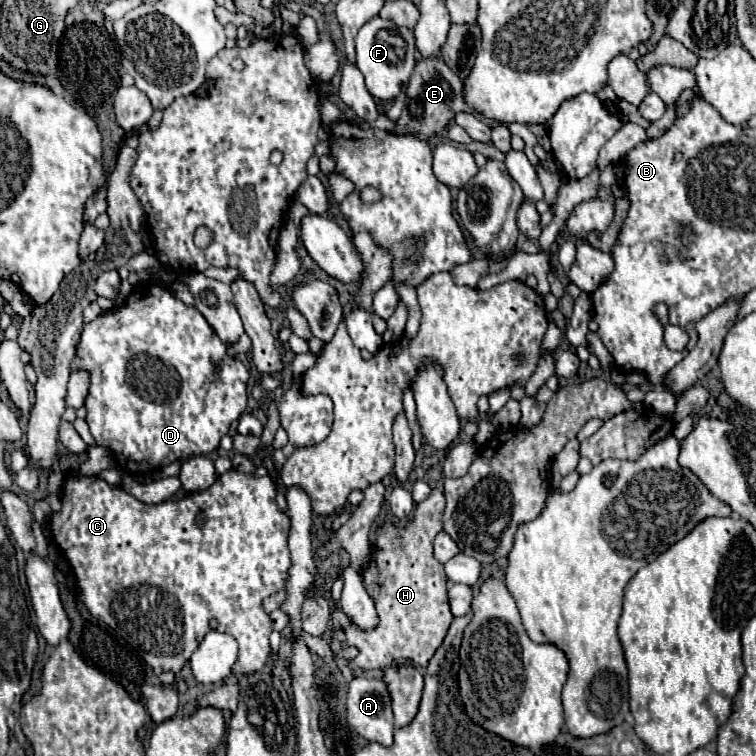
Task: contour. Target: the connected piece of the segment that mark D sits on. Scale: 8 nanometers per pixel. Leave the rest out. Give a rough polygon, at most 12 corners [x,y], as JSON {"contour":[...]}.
{"contour":[[156,284],[86,324],[86,422],[130,472],[220,446],[248,368]]}

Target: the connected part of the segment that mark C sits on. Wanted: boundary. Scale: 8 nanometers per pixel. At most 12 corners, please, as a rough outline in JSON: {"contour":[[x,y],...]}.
{"contour":[[68,476],[82,602],[154,670],[210,630],[264,668],[290,518],[270,476],[142,504]]}

